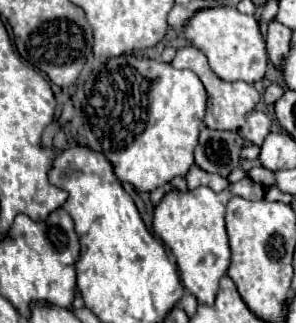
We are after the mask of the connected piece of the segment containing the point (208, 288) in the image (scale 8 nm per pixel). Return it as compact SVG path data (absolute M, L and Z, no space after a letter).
M243 177L241 181L223 189L221 193L215 193L209 187L197 187L195 191L185 191L185 193L171 191L155 207L155 215L153 215L155 235L175 255L185 289L199 303L205 303L205 305L213 305L215 295L219 291L219 279L227 273L231 263L223 217L225 217L225 203L235 195L251 199L251 201L259 201L265 197L265 189L263 185L251 181L249 177Z

